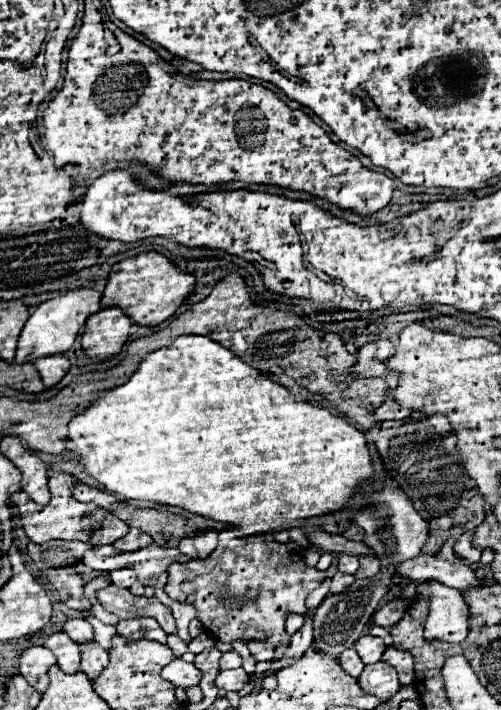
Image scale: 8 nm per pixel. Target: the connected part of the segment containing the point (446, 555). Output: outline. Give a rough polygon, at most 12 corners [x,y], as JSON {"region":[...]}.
{"region":[[451,530],[439,554],[405,560],[395,574],[411,582],[437,580],[455,590],[483,586],[455,556],[463,530]]}

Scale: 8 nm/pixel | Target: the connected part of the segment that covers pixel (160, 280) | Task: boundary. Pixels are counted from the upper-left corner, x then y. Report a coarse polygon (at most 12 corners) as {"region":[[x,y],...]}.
{"region":[[157,252],[111,268],[101,308],[139,326],[175,314],[195,278]]}

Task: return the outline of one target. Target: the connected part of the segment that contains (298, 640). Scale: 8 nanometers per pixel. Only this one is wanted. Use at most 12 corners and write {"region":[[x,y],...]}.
{"region":[[313,624],[291,636],[287,652],[273,660],[267,672],[255,678],[251,692],[263,690],[263,678],[279,668],[291,666],[313,644]]}

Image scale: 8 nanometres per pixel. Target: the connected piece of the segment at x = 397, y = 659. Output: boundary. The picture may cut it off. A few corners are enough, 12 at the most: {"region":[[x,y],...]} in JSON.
{"region":[[387,648],[381,660],[397,670],[401,684],[413,684],[413,656]]}

